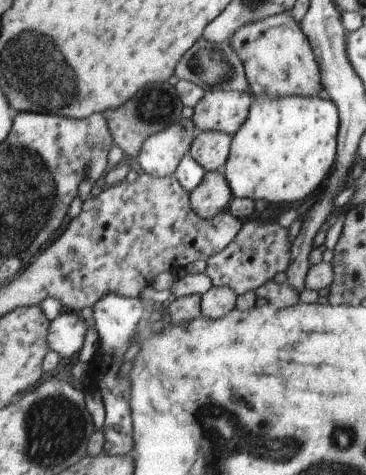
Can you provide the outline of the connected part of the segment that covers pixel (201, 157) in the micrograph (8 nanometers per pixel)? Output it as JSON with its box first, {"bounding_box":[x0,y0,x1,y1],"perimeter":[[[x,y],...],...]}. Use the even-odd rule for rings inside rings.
{"bounding_box":[189,131,233,171],"perimeter":[[[220,131],[196,132],[189,154],[205,171],[222,171],[233,137]]]}

